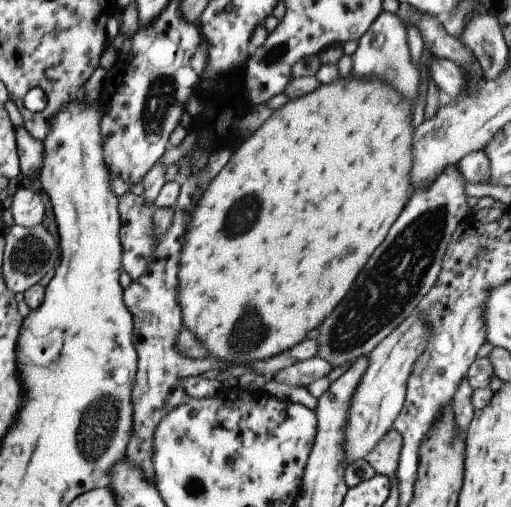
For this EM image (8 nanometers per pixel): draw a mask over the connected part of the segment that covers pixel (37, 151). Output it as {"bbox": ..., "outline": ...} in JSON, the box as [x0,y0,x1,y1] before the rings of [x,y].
{"bbox":[16,127,43,178],"outline":[[[16,127],[17,154],[19,168],[23,178],[39,178],[39,171],[43,162],[43,142],[34,139],[24,128]]]}

